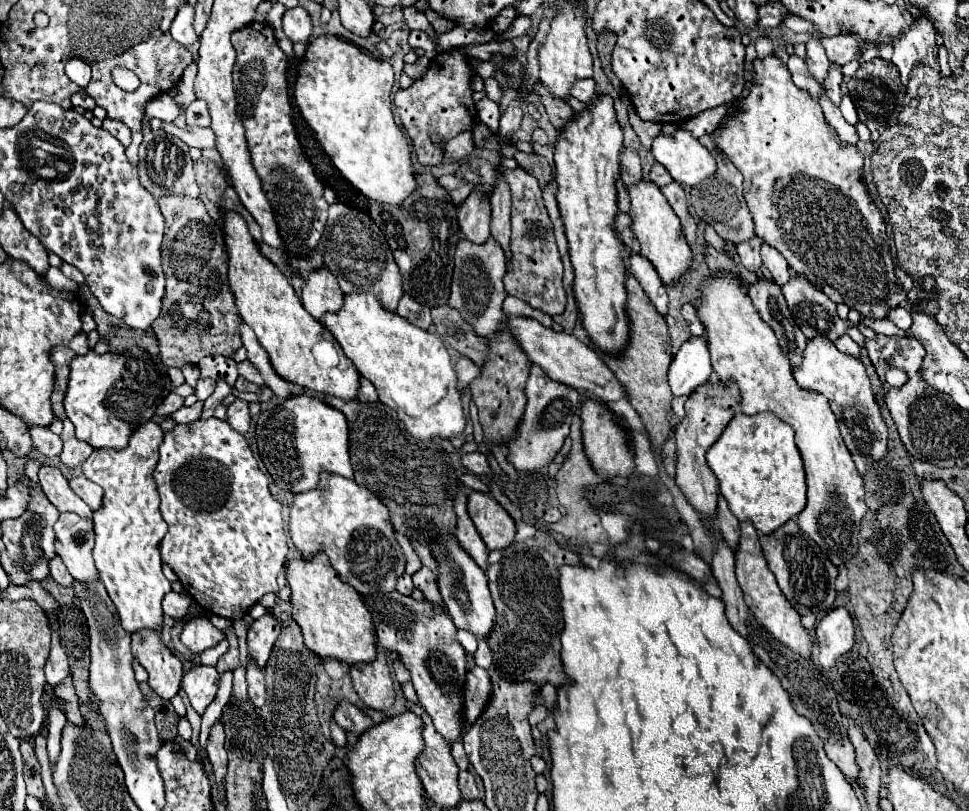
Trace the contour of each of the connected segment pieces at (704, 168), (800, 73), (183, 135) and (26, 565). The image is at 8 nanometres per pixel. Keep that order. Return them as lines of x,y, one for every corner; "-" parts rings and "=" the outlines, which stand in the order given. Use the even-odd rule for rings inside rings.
677,130
673,136
659,134
651,148
657,162
661,162
675,182
693,188
705,178
713,178
717,162
711,152
699,144
687,130
=
791,56
789,62
787,62
787,68
789,68
791,76
793,76
793,82
795,82
799,88
807,90
813,98
817,98
817,96
821,94
821,86
819,86
819,82
809,74
809,70
807,70
807,66
805,66
805,60
801,60
799,56
=
163,124
163,130
167,134
173,134
177,138
181,138
187,146
195,146
199,150
203,150
203,148
217,148
211,128
191,128
191,126
177,128
175,124
=
21,474
17,480
25,482
31,490
29,492
29,506
21,516
7,518
7,520
1,522
3,544
7,548
7,552
1,554
1,564
7,572
7,576
15,584
25,584
29,580
39,580
41,582
45,576
49,576
49,560
57,556
53,524
59,518
59,510
49,502
49,498
43,494
43,490
35,482
31,482
25,474

